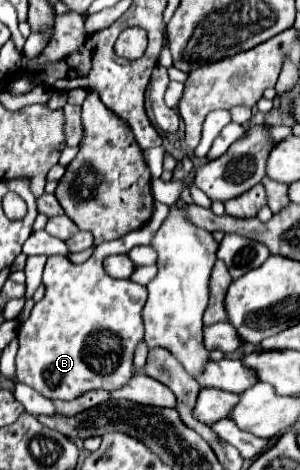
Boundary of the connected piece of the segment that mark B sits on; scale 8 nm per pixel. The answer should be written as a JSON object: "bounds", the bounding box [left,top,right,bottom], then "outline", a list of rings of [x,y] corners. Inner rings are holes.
{"bounds":[16,202,168,400],"outline":[[[156,202],[156,212],[148,224],[120,240],[98,245],[82,264],[74,264],[64,256],[48,258],[42,276],[44,298],[18,330],[16,378],[22,384],[32,386],[46,398],[60,400],[74,400],[96,388],[114,392],[126,386],[132,378],[134,350],[144,336],[142,306],[146,302],[146,286],[128,278],[110,278],[102,264],[106,256],[127,254],[136,245],[149,245],[164,216],[168,216],[168,206]]]}

